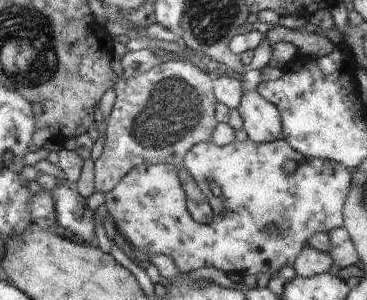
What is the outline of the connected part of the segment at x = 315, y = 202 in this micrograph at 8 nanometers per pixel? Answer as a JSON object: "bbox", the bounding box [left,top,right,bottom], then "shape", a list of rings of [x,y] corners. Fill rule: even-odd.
{"bbox":[105,137,351,279],"shape":[[[283,137],[263,144],[250,140],[234,140],[225,146],[215,145],[210,141],[197,143],[187,153],[183,167],[195,180],[213,208],[213,221],[207,225],[197,224],[192,219],[186,209],[185,190],[179,181],[180,169],[170,164],[136,166],[106,195],[105,203],[108,214],[115,220],[115,229],[136,252],[140,252],[144,258],[157,254],[172,257],[181,274],[189,274],[202,267],[215,267],[225,274],[249,274],[256,278],[257,275],[267,275],[272,279],[277,278],[283,267],[293,266],[293,261],[297,259],[301,247],[307,244],[309,237],[313,237],[315,233],[329,232],[331,229],[343,226],[342,208],[351,186],[350,170],[335,161],[304,157],[297,151],[293,151]],[[287,161],[293,161],[296,164],[293,174],[283,172],[283,165]],[[211,181],[219,185],[221,189],[219,197],[211,193]],[[269,211],[280,212],[283,221],[287,223],[287,233],[281,233],[279,237],[271,237],[257,223]]]}

